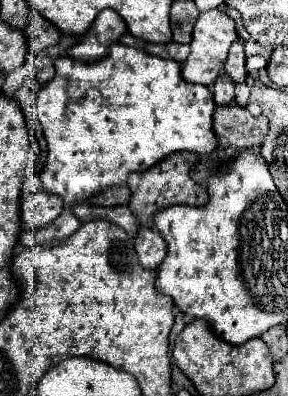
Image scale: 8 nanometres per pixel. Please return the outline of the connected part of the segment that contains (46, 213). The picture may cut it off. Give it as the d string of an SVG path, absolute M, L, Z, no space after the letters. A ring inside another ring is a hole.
M39 191L27 201L23 201L23 219L27 231L37 231L57 219L63 211L61 197L51 195L47 191Z

